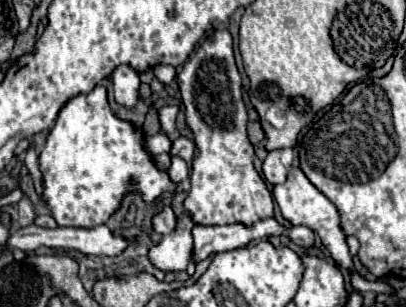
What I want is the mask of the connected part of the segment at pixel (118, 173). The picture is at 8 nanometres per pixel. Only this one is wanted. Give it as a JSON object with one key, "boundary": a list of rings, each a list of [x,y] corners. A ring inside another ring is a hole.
{"boundary":[[[96,85],[86,95],[76,95],[70,99],[62,111],[58,113],[58,119],[54,127],[50,129],[50,135],[46,139],[46,145],[38,157],[40,173],[42,173],[42,199],[46,207],[50,209],[50,215],[60,227],[94,227],[106,223],[122,205],[124,195],[128,193],[140,193],[144,203],[156,201],[162,193],[176,191],[176,183],[170,179],[170,175],[156,167],[152,155],[144,147],[144,135],[142,131],[132,123],[118,119],[106,99],[106,89],[102,85]]]}

